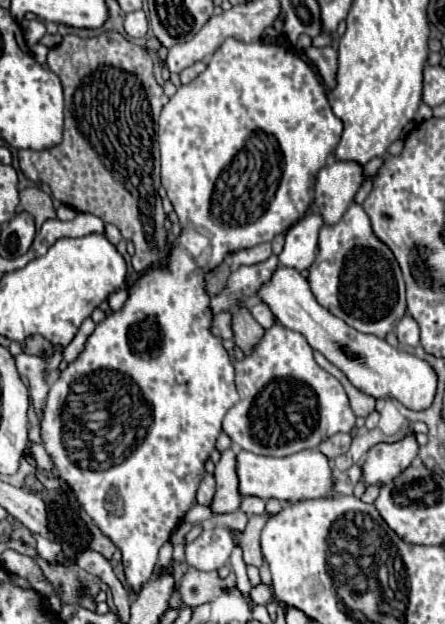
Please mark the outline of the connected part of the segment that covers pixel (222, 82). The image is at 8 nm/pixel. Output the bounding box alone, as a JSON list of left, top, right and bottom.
[41,38,343,594]

